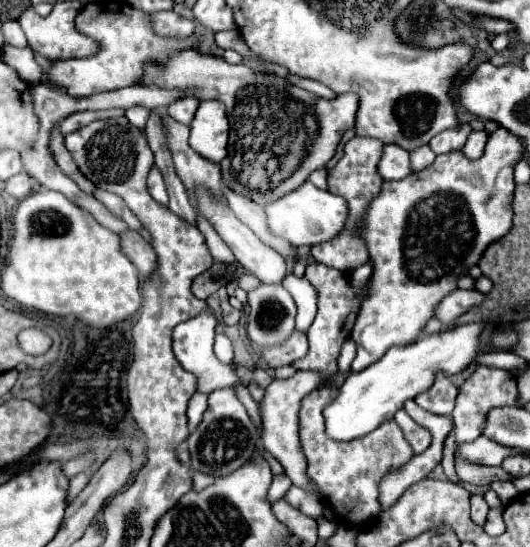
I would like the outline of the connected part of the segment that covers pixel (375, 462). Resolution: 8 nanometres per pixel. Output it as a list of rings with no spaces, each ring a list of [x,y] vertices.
[[[322,385],[304,397],[298,413],[300,447],[306,457],[306,473],[316,483],[318,491],[336,513],[336,519],[348,523],[354,529],[364,529],[364,525],[372,523],[382,511],[378,503],[378,495],[380,495],[378,483],[388,473],[404,467],[412,459],[414,451],[410,443],[404,439],[402,429],[396,425],[394,419],[384,421],[378,429],[374,429],[372,433],[360,439],[352,439],[352,441],[330,439],[326,435],[322,411],[336,395],[338,395],[336,387]]]

